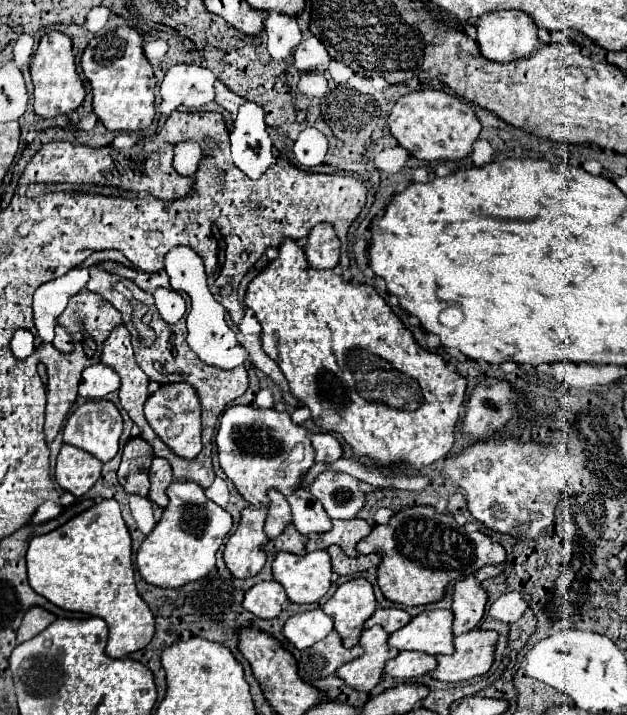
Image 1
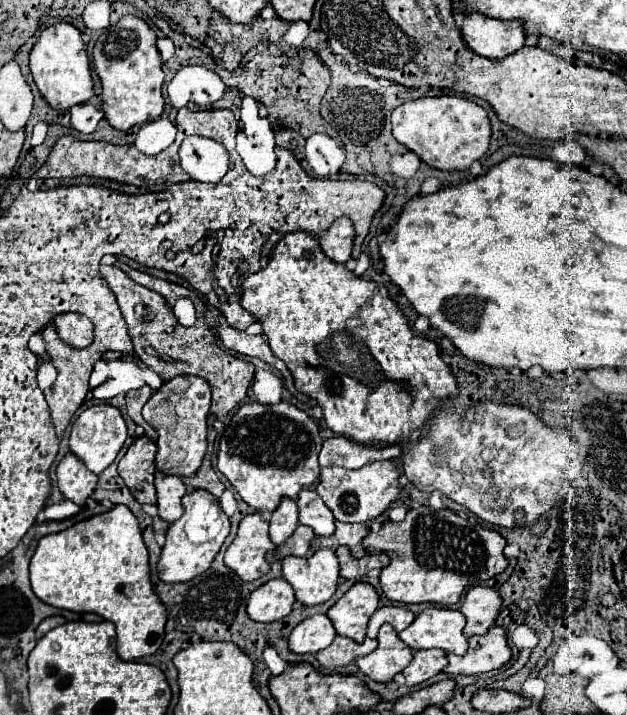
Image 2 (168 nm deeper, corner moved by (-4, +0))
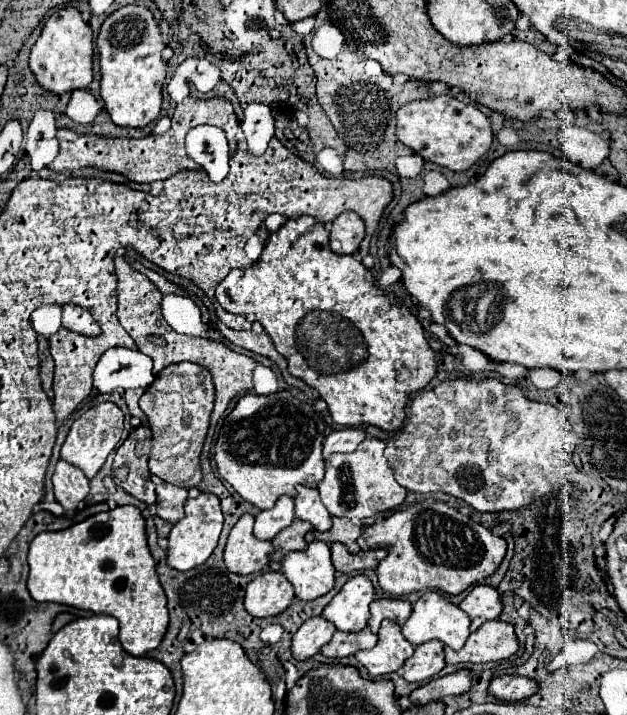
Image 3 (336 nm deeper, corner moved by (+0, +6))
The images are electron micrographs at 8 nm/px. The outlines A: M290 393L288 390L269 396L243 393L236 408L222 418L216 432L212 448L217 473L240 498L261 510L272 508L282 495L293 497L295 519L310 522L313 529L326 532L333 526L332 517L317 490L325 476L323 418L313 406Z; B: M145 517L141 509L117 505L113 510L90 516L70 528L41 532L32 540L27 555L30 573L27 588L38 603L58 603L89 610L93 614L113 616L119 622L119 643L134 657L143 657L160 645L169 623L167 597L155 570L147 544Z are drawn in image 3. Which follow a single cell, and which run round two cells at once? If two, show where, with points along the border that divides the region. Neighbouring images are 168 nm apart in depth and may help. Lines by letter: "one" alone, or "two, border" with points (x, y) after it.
A: two, border (316, 488), (300, 484), (295, 489), (294, 497)
B: one

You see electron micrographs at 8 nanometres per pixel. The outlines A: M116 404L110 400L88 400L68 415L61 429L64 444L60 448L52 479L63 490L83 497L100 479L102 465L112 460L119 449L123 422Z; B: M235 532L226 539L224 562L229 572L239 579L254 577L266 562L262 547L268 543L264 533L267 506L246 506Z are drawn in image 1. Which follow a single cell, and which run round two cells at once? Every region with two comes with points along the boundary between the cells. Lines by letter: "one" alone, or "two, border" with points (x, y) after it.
A: two, border (64, 443), (75, 445), (103, 462)
B: one

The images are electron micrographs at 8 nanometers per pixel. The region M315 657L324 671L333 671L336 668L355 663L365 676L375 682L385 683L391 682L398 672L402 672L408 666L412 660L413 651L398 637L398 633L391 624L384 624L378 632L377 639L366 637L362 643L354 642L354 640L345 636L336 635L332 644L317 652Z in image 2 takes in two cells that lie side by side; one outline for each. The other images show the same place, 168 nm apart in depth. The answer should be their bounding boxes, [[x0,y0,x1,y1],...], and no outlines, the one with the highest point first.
[[355,624,413,682],[315,635,378,671]]

